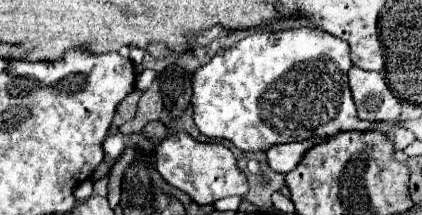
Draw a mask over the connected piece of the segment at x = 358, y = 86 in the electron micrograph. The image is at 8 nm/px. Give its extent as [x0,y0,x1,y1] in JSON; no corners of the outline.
[348,66,400,122]

